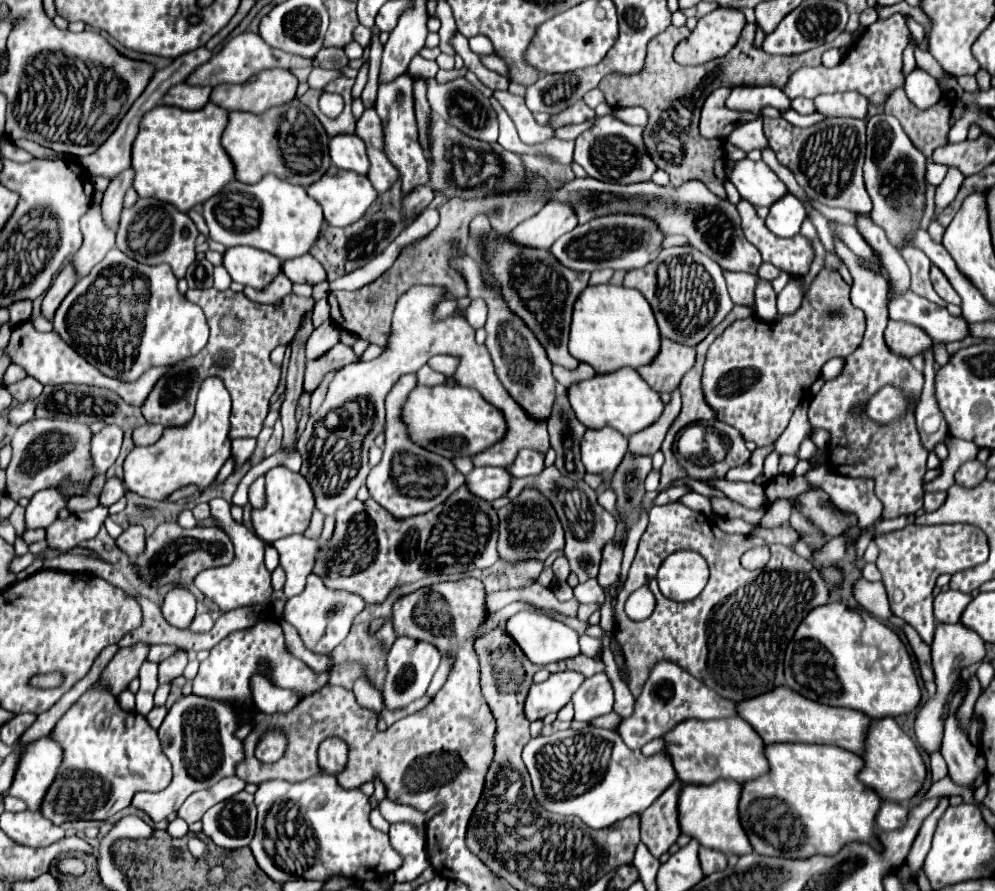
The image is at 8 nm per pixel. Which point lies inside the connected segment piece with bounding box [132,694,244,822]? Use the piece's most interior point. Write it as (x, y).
(197, 736)

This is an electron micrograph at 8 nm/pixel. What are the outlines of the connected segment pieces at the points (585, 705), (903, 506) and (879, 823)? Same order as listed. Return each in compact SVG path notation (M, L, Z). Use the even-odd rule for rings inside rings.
M604 672L586 678L582 686L572 694L574 720L592 720L612 710L612 684Z
M838 238L836 242L836 254L844 260L848 266L854 284L850 292L850 300L856 308L864 310L868 328L864 334L864 340L852 356L844 360L842 372L826 380L822 390L814 394L808 410L808 420L814 428L824 428L830 432L830 442L826 446L828 456L828 468L834 474L846 476L846 478L872 478L874 480L874 494L884 504L882 518L892 520L902 514L916 514L922 508L922 478L926 474L926 458L928 450L922 446L914 408L910 406L908 412L888 424L878 424L866 414L868 400L884 386L894 386L908 396L910 402L916 402L922 394L924 374L918 372L908 360L902 356L896 356L888 352L888 346L884 344L884 328L888 322L888 310L886 310L886 294L888 294L888 280L884 276L874 276L874 272L864 272L858 264L858 256L852 254ZM860 406L860 412L854 414L852 408Z
M882 802L878 814L876 814L876 828L880 832L890 832L896 830L904 824L908 816L908 808L896 804L896 802Z

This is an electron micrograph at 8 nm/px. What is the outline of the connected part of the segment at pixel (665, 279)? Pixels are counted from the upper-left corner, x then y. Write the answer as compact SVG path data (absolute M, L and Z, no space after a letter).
M664 248L652 264L630 270L624 286L644 294L654 310L662 336L686 346L700 344L734 308L722 268L696 248Z

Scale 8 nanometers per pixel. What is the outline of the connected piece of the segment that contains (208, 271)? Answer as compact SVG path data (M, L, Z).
M202 260L202 262L194 262L188 272L186 272L186 280L188 280L188 286L194 290L202 290L202 288L212 288L214 286L214 278L212 278L212 264L208 260Z

